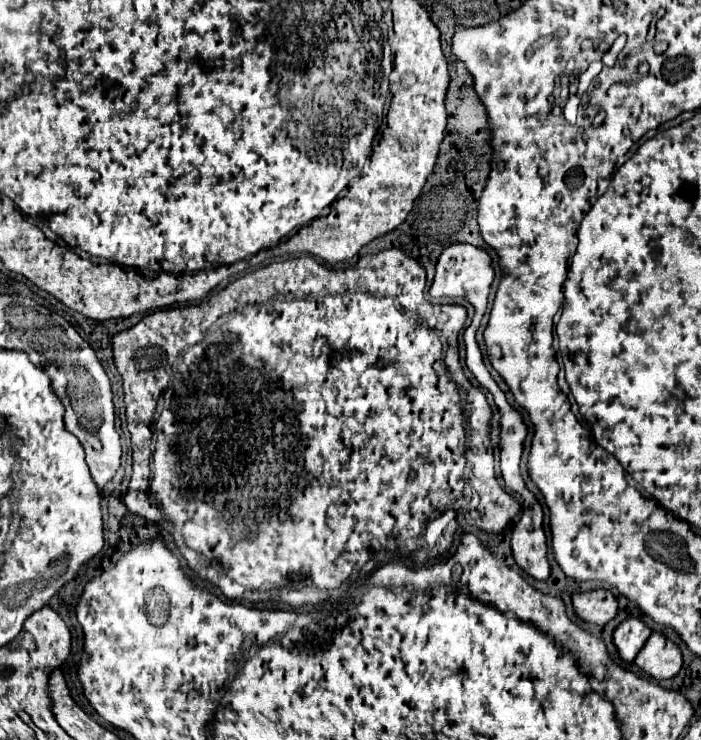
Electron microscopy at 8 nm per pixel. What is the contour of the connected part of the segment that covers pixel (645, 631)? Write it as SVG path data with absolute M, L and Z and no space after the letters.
M637 618L625 620L615 632L613 632L613 644L625 662L633 662L637 652L643 648L647 638L651 636L651 630L639 622Z

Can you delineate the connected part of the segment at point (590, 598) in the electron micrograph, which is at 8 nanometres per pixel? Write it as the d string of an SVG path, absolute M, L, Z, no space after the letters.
M593 590L573 596L573 612L589 624L605 626L617 614L617 598L609 590Z

